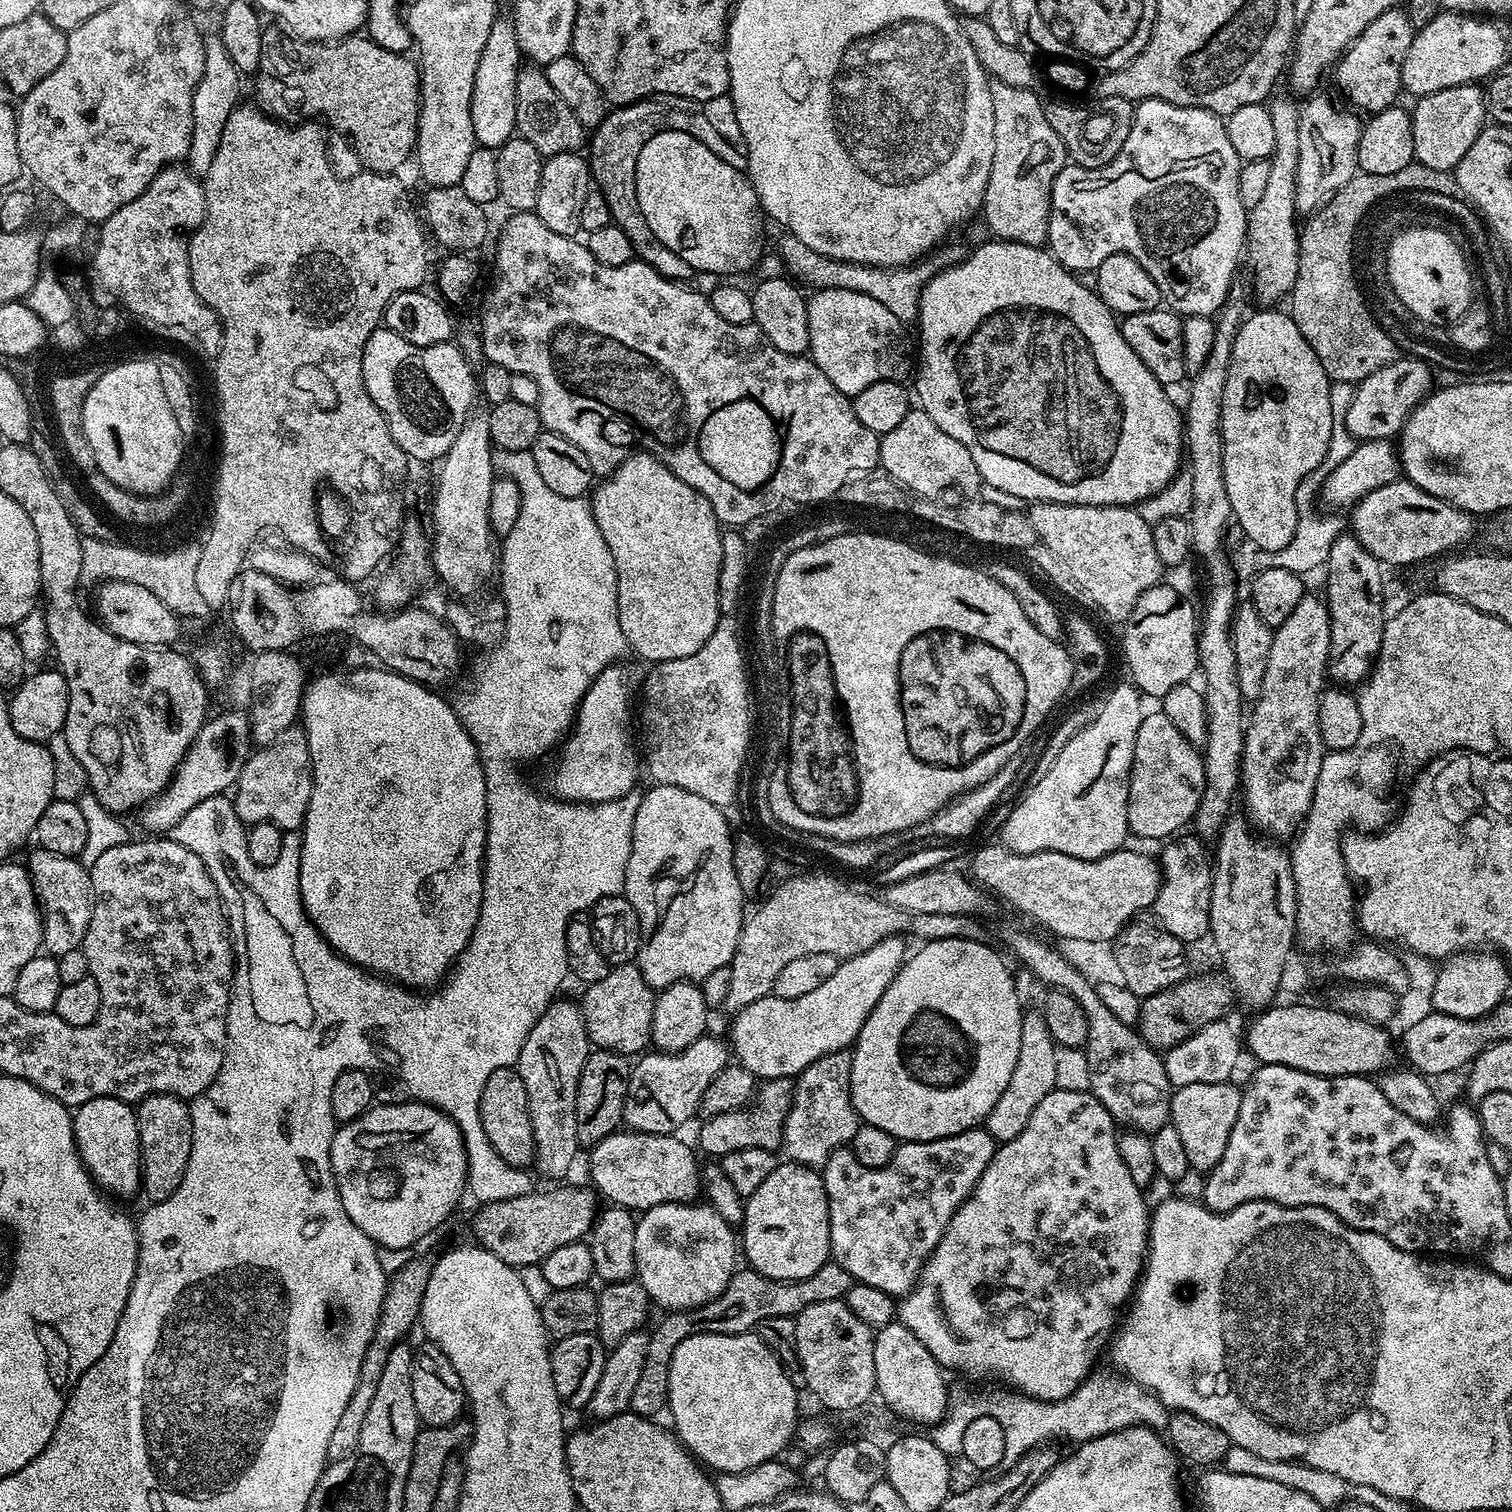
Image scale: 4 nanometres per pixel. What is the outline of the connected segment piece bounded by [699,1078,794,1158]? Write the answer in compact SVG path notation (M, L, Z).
M791 1079L765 1080L757 1087L756 1095L743 1108L718 1114L703 1121L700 1128L700 1148L708 1158L719 1158L730 1154L730 1150L776 1150L784 1142L784 1123L786 1114L792 1108L794 1084Z

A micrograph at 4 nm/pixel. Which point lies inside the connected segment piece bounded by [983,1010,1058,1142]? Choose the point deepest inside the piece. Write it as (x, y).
(1034, 1074)

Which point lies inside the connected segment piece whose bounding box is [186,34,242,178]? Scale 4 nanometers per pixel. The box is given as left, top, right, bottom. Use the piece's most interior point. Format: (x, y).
(216, 96)

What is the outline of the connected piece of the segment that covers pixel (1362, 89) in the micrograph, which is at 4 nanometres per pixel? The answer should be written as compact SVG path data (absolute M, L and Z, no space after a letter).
M1388 8L1378 14L1378 18L1374 18L1374 22L1370 22L1370 26L1366 26L1366 30L1362 30L1362 34L1358 34L1358 38L1349 44L1344 55L1336 61L1334 73L1341 94L1349 100L1347 103L1353 109L1371 114L1397 103L1396 95L1402 92L1402 62L1406 62L1406 50L1410 50L1413 35L1414 29L1410 26L1407 11Z

